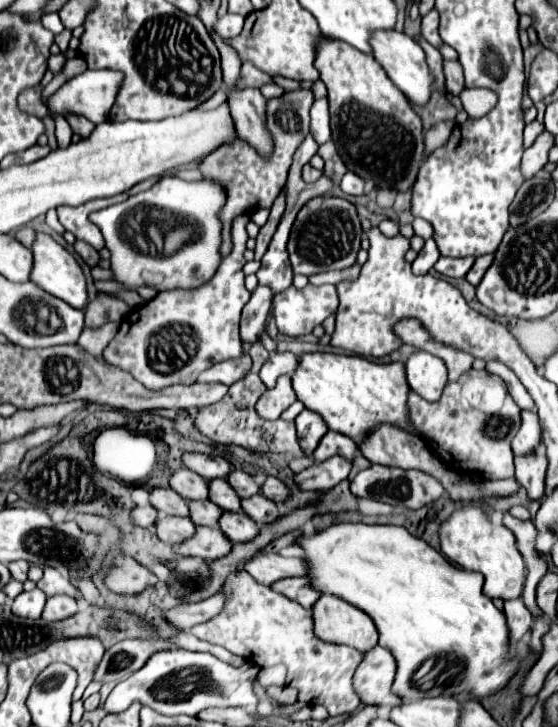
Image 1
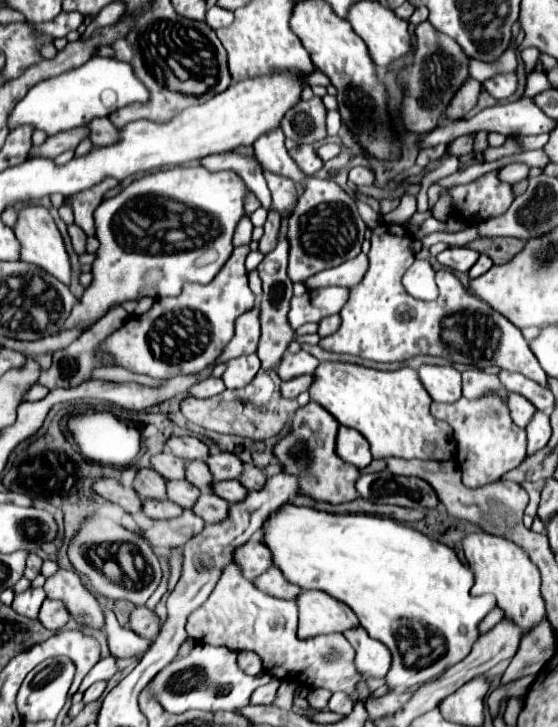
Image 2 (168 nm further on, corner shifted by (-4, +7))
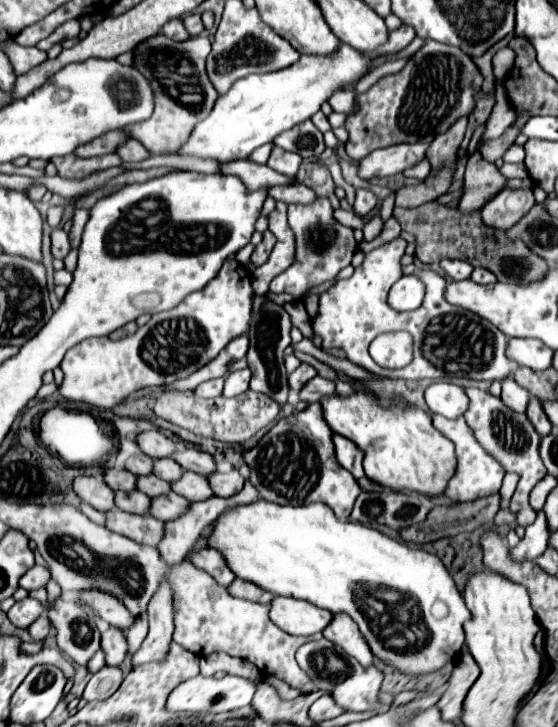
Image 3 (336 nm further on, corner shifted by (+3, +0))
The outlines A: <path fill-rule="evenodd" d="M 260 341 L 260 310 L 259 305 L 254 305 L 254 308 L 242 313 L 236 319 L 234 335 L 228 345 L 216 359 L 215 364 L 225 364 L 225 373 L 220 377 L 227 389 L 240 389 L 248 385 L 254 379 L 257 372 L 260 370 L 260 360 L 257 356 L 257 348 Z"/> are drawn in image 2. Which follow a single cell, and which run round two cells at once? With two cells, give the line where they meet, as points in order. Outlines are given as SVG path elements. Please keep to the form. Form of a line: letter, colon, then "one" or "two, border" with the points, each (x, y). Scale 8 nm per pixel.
A: two, border (255, 353), (241, 354), (223, 362)

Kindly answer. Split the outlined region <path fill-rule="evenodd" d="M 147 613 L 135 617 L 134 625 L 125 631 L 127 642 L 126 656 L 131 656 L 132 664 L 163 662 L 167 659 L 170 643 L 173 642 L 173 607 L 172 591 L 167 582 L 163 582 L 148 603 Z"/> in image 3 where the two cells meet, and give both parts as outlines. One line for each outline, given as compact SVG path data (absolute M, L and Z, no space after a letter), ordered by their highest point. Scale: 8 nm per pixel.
M162 583L148 603L147 609L149 630L140 649L131 656L133 665L163 662L167 659L175 627L169 583Z
M147 613L135 617L134 625L129 630L125 631L127 642L126 656L133 656L140 645L146 639L149 630Z

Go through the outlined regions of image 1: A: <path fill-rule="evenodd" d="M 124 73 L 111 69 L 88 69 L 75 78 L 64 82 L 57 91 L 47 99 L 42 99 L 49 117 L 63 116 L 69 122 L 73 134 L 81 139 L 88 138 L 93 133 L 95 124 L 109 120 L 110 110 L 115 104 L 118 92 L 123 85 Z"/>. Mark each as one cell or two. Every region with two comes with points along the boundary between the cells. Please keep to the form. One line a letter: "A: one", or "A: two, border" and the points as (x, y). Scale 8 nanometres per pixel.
A: two, border (66, 119), (70, 114), (82, 115), (94, 124)

